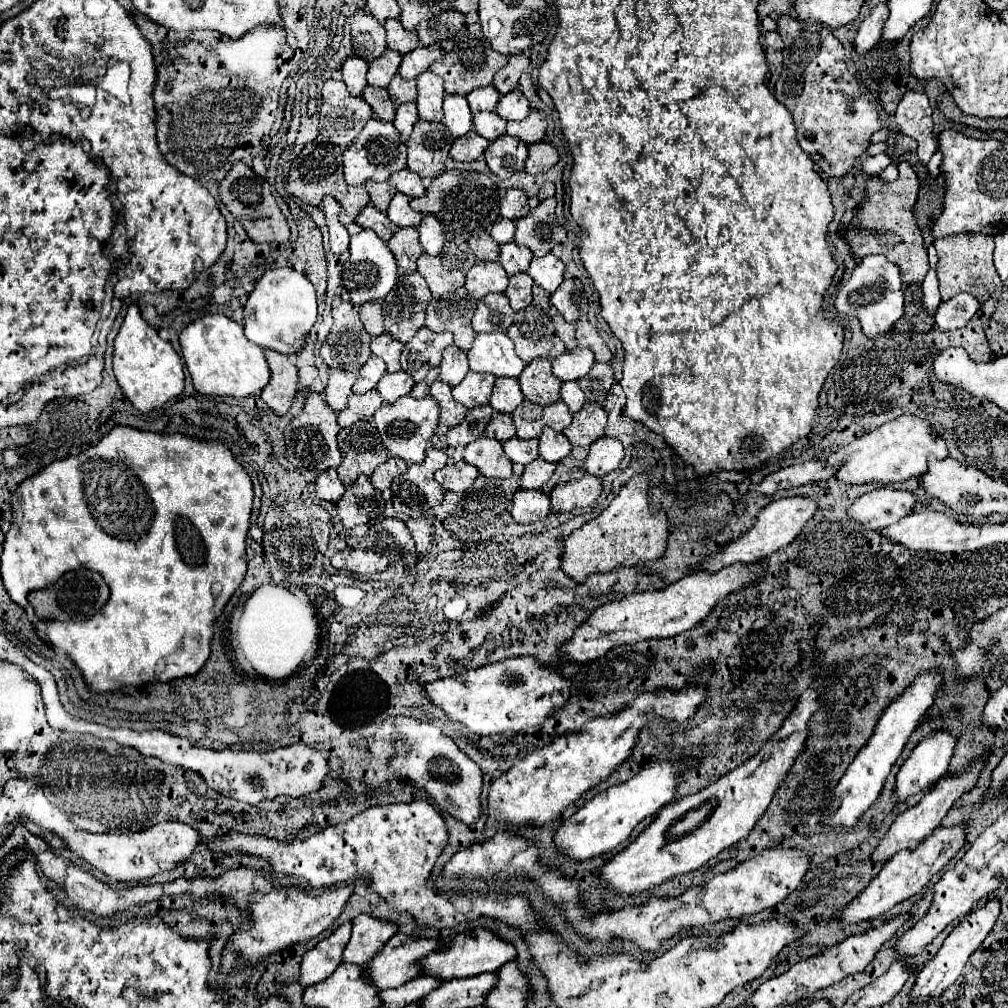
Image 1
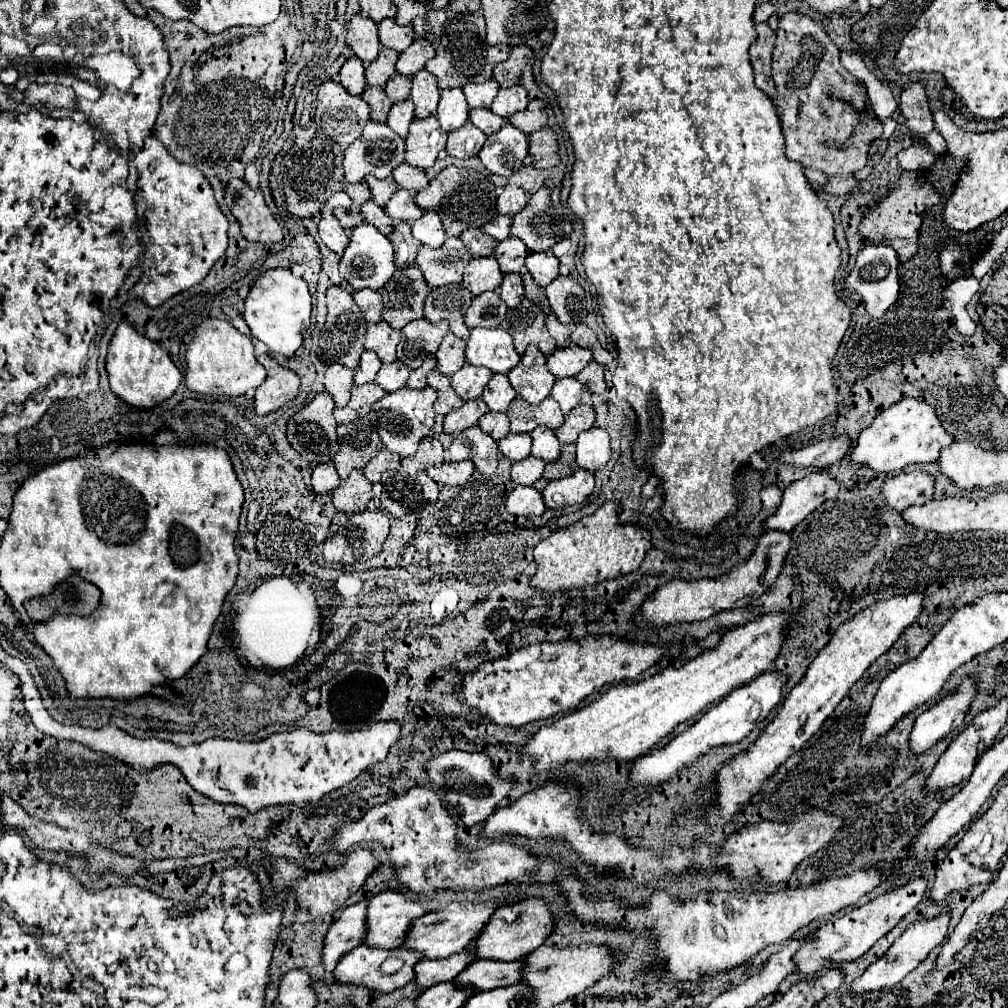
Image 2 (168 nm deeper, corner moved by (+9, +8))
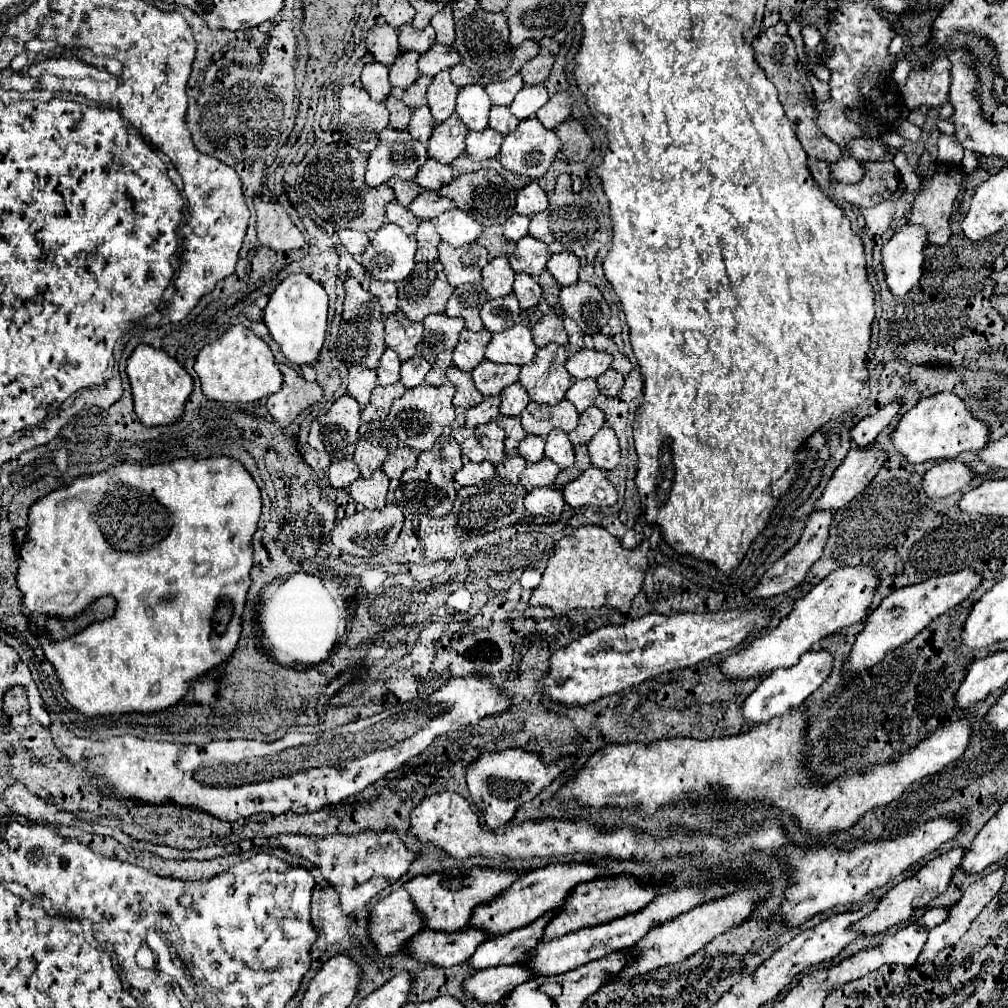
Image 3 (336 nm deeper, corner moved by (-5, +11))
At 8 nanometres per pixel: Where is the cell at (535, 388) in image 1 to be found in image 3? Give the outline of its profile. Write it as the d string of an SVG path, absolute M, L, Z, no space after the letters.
M548 344L536 350L530 364L520 370L520 384L538 404L558 404L574 378L564 368L566 352L558 344Z

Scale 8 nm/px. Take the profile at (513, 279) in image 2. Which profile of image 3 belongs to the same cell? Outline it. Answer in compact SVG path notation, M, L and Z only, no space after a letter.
M516 274L514 280L514 296L518 298L522 308L532 308L538 304L542 296L542 288L538 286L538 280L528 274Z

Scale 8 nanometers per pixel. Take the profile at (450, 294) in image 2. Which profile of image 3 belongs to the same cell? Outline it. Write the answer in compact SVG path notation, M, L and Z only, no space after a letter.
M480 282L476 284L462 284L454 288L454 294L450 296L446 304L446 316L460 316L466 320L466 328L472 332L480 332L484 328L478 312L482 304L488 300L486 290Z

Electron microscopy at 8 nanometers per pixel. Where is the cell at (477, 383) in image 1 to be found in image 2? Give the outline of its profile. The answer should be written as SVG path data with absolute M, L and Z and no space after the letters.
M464 365L452 375L452 387L454 391L464 399L478 399L486 387L486 383L492 379L492 371L486 367L474 367L474 365Z

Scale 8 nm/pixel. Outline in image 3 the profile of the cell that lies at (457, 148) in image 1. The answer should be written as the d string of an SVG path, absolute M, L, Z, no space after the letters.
M482 130L482 132L468 132L466 136L466 154L472 160L486 160L486 158L496 158L500 144L502 144L502 134L496 130Z

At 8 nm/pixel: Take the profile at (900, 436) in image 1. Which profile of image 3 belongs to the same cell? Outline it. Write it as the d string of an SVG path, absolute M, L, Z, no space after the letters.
M940 392L922 398L912 410L908 410L890 434L894 448L910 462L920 464L926 460L950 460L968 450L980 450L988 442L988 428L984 422L970 416L964 402L952 392Z

